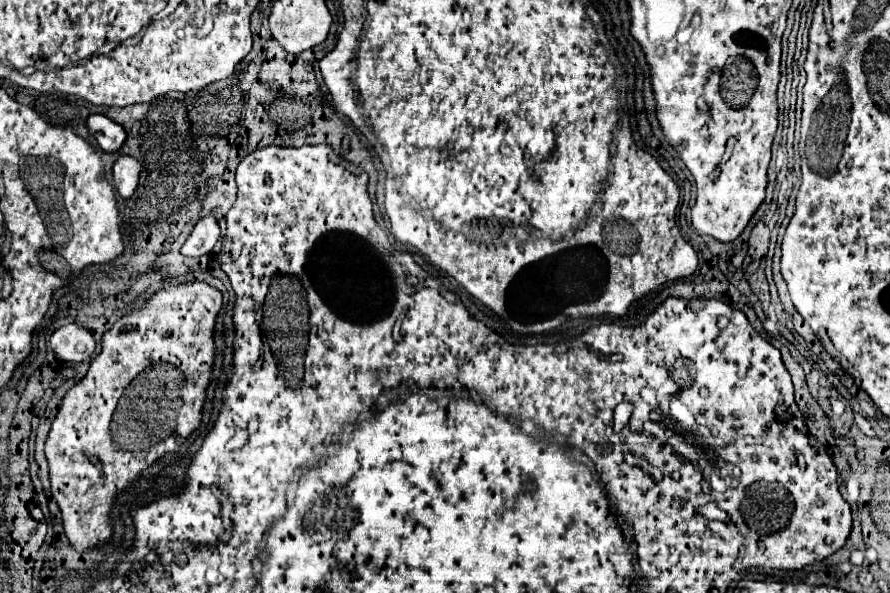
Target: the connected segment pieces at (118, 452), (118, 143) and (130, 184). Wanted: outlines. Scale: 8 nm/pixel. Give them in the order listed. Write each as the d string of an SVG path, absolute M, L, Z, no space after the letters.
M171 282L169 288L147 300L141 310L123 316L109 332L105 332L101 354L97 354L91 362L87 376L69 388L63 396L59 412L51 424L45 456L51 472L51 494L61 508L65 534L79 554L93 552L111 540L111 510L117 496L135 486L141 478L141 472L155 466L155 462L161 460L167 452L177 452L181 444L199 428L203 420L205 392L209 388L215 362L213 336L221 306L223 294L205 282L191 282L181 286Z
M91 114L91 116L87 118L87 128L93 132L97 144L99 144L105 152L117 152L117 150L123 146L125 138L127 138L125 130L123 130L117 122L109 120L109 118L103 116L103 114Z
M119 156L113 164L113 184L121 198L129 198L139 182L141 164L133 156Z

